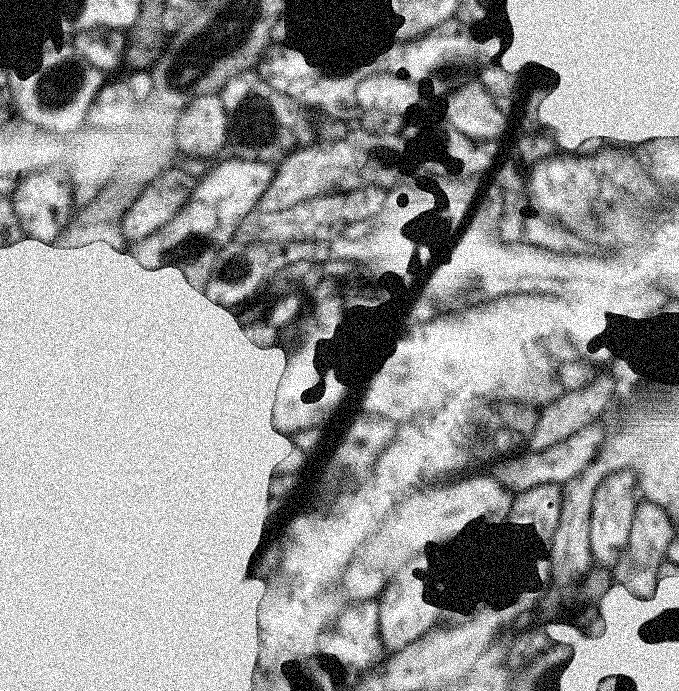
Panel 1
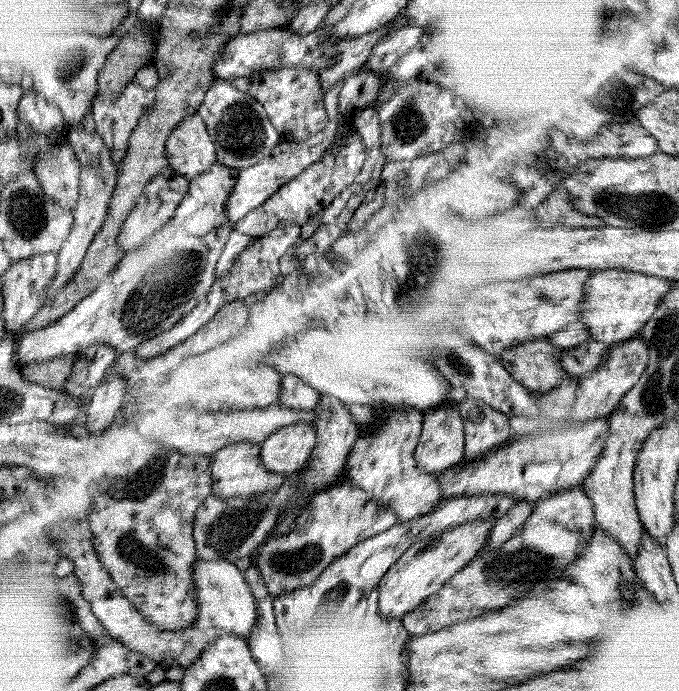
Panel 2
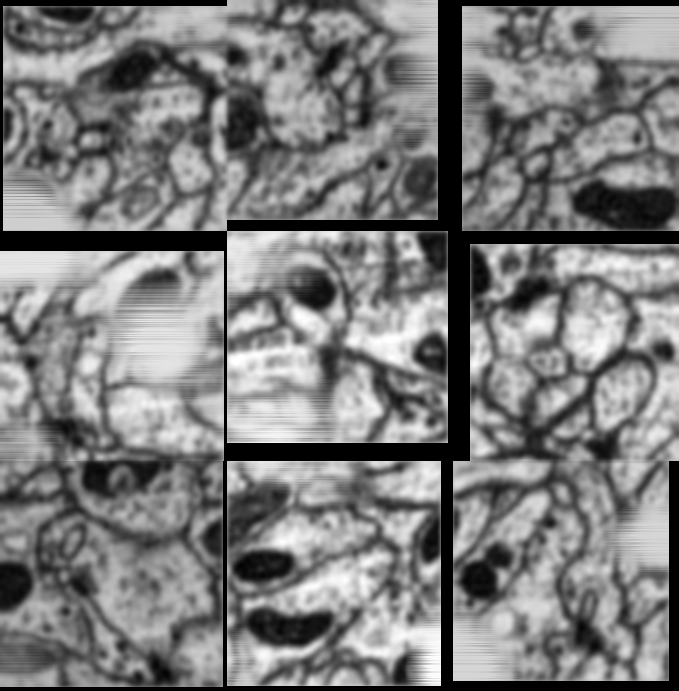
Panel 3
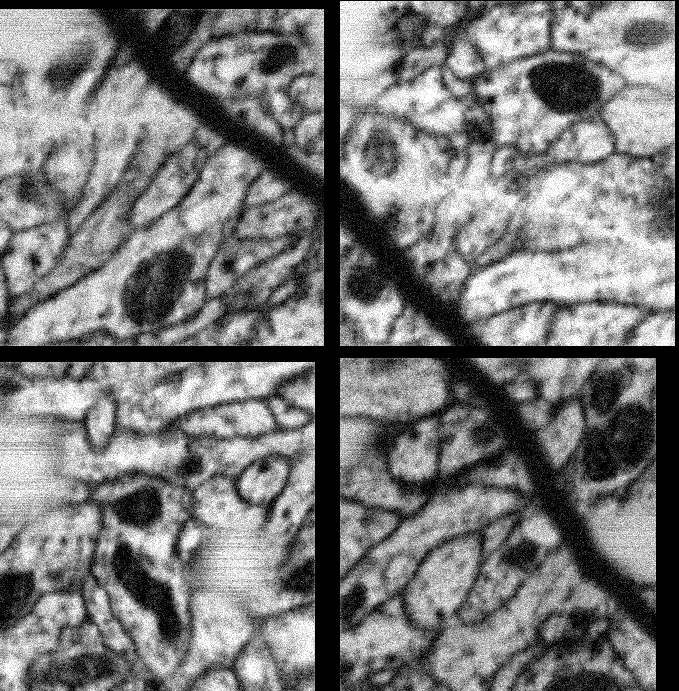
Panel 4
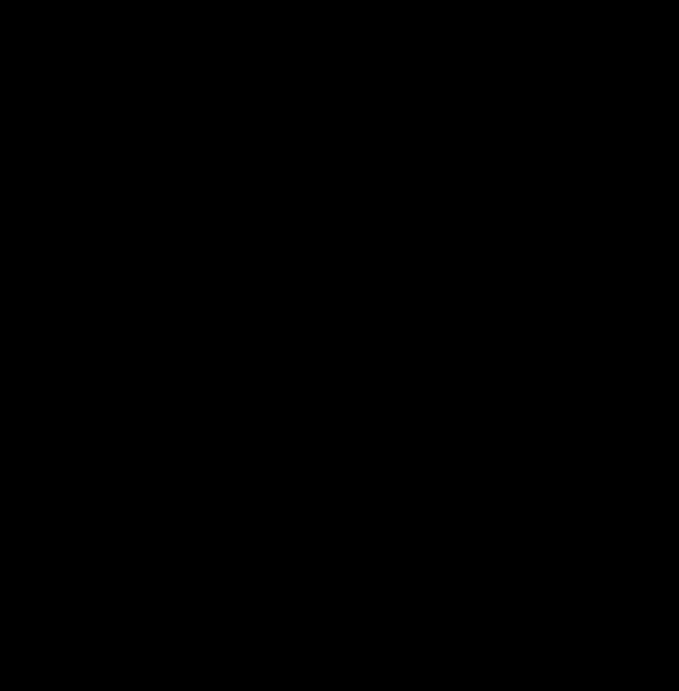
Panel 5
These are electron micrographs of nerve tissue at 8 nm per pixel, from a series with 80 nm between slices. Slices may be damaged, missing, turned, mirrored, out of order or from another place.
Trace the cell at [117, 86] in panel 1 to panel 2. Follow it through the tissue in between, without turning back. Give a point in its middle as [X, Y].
[113, 124]

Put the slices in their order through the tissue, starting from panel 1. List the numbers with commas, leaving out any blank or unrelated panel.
1, 4, 2, 3

